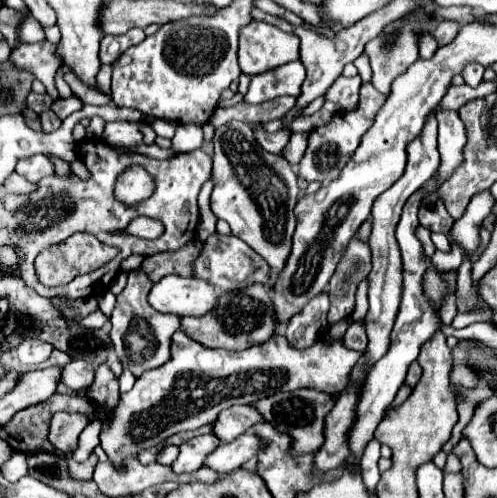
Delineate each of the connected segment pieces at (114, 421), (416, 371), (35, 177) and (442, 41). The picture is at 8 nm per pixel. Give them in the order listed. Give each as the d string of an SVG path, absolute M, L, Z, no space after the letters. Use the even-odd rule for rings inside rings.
M176 331L172 335L172 359L166 365L142 373L134 387L120 395L108 423L102 423L100 445L114 469L124 473L124 461L128 457L138 457L142 449L150 449L174 433L214 423L220 411L232 405L248 405L272 393L302 387L340 393L348 385L350 373L360 357L362 353L344 347L342 339L330 341L324 335L308 349L296 349L282 333L276 333L272 341L254 345L254 349L224 351L208 349L188 339L182 331Z
M417 361L410 364L404 384L414 387L422 375L422 368Z
M34 155L34 157L18 161L16 173L28 179L30 183L38 183L42 177L54 175L54 163L46 155Z
M442 21L442 23L436 25L436 29L432 31L432 35L438 41L438 45L446 45L448 41L452 41L452 37L456 37L458 27L460 25L456 21Z

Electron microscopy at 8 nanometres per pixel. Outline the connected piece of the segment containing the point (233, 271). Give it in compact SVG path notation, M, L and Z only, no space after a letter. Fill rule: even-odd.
M216 233L206 239L202 255L194 263L194 277L214 283L218 291L226 293L226 291L234 291L234 289L240 289L240 287L252 285L252 283L268 285L270 267L252 247L248 247L238 237L224 237L224 235Z

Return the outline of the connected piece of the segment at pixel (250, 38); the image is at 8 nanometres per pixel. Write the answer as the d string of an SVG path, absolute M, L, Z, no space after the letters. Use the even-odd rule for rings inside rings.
M250 21L240 33L238 61L244 75L260 75L300 59L300 41L264 21Z

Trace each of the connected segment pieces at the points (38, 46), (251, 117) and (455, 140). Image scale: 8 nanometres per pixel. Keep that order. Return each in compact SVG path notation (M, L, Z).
M50 41L44 43L22 43L16 49L12 49L10 53L10 61L14 67L22 69L22 71L30 71L36 75L36 79L40 79L48 93L56 99L56 91L54 91L54 75L60 67L60 59L54 55L56 45Z
M280 97L276 101L266 101L260 105L236 105L230 109L216 109L216 113L212 113L212 125L224 125L228 119L238 119L244 123L266 123L266 121L274 121L274 119L282 119L284 113L288 113L294 107L296 99L292 97Z
M438 111L438 149L442 163L438 167L440 181L446 181L460 165L460 151L466 145L466 129L456 111Z

